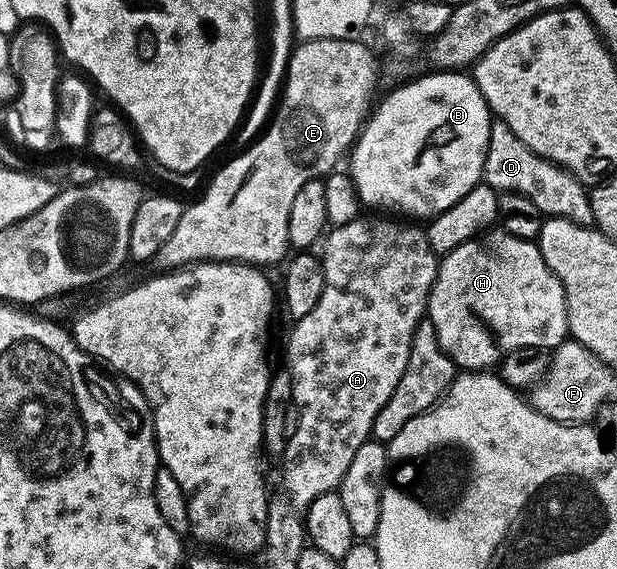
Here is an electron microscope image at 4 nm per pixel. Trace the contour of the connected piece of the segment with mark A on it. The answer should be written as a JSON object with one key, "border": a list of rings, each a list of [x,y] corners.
{"border":[[[363,215],[348,225],[332,228],[326,238],[326,243],[327,250],[321,253],[321,260],[325,267],[325,279],[327,280],[325,295],[321,295],[321,303],[317,303],[317,311],[305,315],[305,319],[294,322],[293,328],[295,330],[292,331],[291,338],[287,341],[288,366],[286,365],[286,368],[293,379],[293,395],[295,396],[293,405],[299,410],[301,423],[297,423],[297,435],[289,438],[287,452],[282,454],[281,461],[283,461],[284,469],[283,485],[287,488],[286,500],[291,501],[293,507],[298,511],[306,511],[313,503],[317,503],[317,499],[321,499],[321,495],[329,495],[340,489],[345,475],[349,475],[349,467],[353,463],[354,457],[357,456],[357,451],[361,451],[361,447],[367,441],[372,440],[371,432],[377,415],[381,415],[385,403],[389,403],[389,399],[393,399],[393,391],[397,391],[397,383],[401,383],[401,375],[405,375],[405,371],[409,367],[409,355],[413,347],[415,332],[428,316],[431,288],[435,285],[441,264],[440,258],[433,251],[430,239],[422,228],[419,230],[415,225],[402,225],[399,221],[386,221],[383,217]]]}

